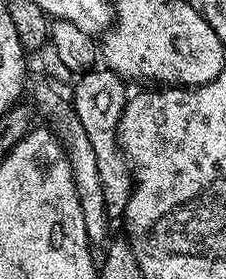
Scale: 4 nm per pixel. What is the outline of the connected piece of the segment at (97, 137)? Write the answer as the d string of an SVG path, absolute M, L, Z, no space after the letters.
M92 68L82 73L73 86L71 105L79 116L79 124L87 131L87 140L95 148L95 156L101 159L101 179L103 180L103 200L107 204L110 219L117 220L125 213L127 200L133 191L133 175L130 167L123 161L121 145L117 142L117 129L121 113L127 101L126 79L108 68Z

